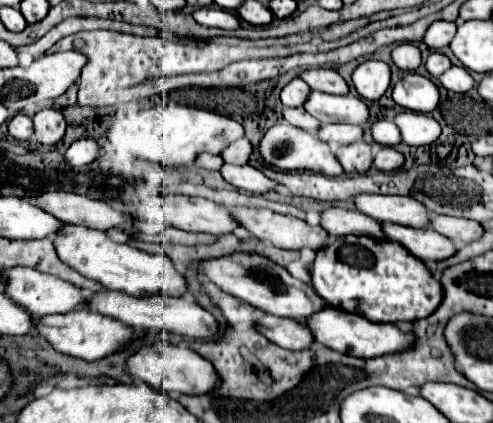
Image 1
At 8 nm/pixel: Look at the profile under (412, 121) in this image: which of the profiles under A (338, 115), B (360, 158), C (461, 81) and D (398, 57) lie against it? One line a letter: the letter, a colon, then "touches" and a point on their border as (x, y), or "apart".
A: apart
B: apart
C: apart
D: apart

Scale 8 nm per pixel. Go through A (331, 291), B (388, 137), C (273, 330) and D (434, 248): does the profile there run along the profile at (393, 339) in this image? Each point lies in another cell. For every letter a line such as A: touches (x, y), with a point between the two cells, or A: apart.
A: touches (359, 314)
B: apart
C: touches (311, 333)
D: apart

